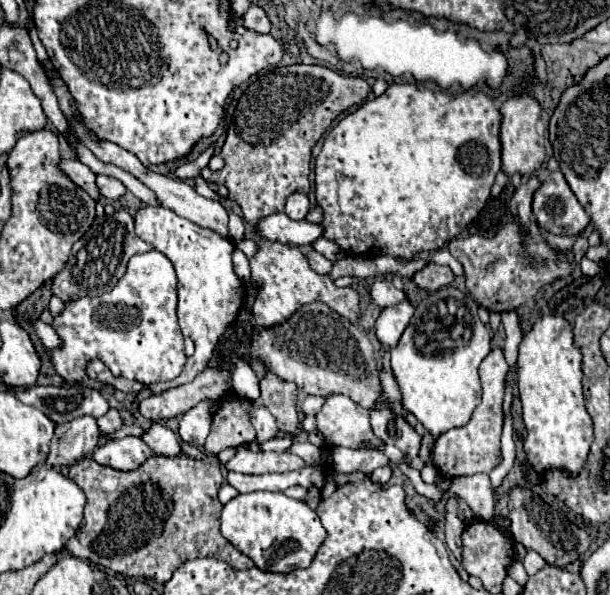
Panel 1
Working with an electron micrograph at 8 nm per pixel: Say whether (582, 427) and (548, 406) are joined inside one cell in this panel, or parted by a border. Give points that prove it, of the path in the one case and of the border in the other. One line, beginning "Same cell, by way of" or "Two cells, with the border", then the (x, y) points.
Same cell, by way of (565, 434), (562, 422)

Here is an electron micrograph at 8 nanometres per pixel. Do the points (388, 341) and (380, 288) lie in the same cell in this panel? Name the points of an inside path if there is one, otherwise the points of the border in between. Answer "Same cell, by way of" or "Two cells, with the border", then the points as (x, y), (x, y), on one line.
Two cells, with the border (382, 309), (408, 300)

